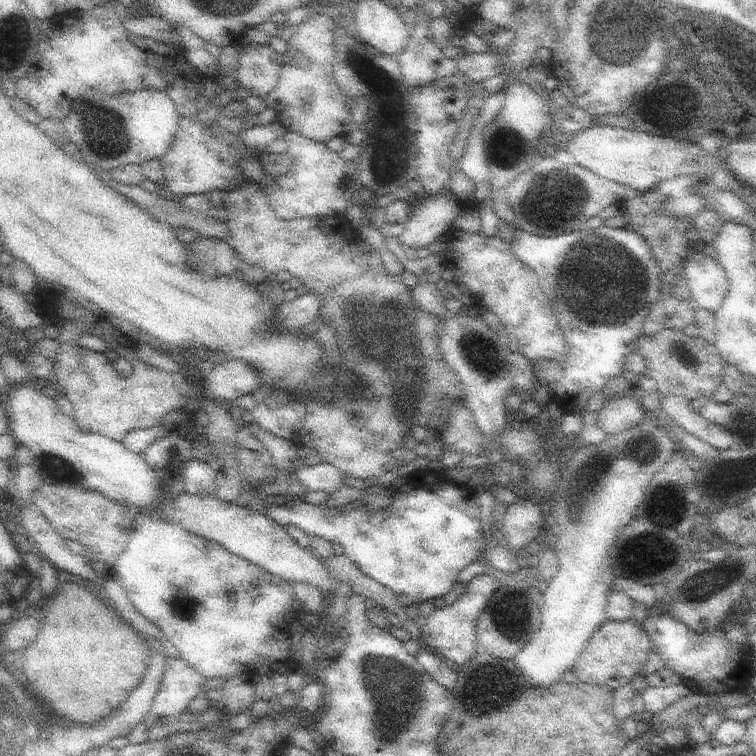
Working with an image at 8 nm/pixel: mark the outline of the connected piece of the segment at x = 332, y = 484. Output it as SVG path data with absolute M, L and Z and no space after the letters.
M318 462L315 465L300 465L292 475L304 484L310 491L323 490L327 493L336 492L345 485L345 474L339 468L328 462Z

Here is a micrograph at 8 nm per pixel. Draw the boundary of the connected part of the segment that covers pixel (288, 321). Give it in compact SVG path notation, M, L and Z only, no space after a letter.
M304 290L299 296L290 302L285 302L278 307L280 318L284 320L284 326L294 326L294 328L304 328L310 322L318 318L320 312L320 298L312 292Z

